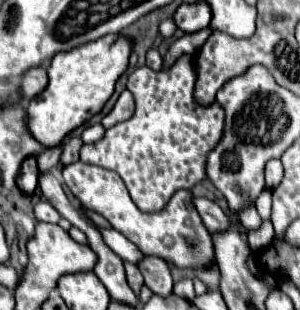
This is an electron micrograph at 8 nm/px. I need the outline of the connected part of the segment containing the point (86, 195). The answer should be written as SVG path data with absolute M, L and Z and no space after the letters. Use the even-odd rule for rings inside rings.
M74 162L70 166L64 166L64 182L70 188L70 192L80 200L80 204L86 210L102 214L114 230L122 232L130 242L134 242L146 256L158 256L164 258L170 264L176 264L180 268L200 268L204 264L210 264L214 260L214 246L212 238L206 232L194 204L192 204L192 192L190 190L178 190L170 198L170 202L164 206L164 210L156 214L146 214L136 208L132 202L122 178L110 170L102 170L100 166L90 166L84 162ZM164 236L172 236L174 244L166 248L162 244Z

